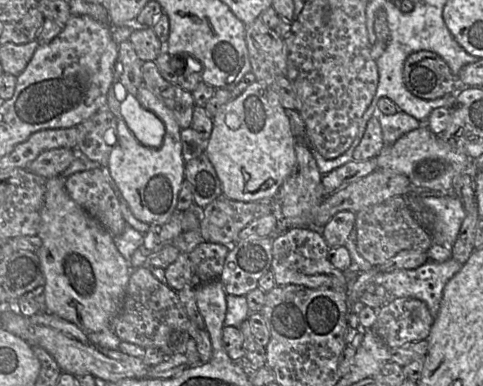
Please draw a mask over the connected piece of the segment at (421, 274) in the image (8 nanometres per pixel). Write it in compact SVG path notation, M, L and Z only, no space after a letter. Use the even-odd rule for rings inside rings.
M453 257L444 262L428 259L416 269L377 273L374 284L383 286L391 298L415 298L423 301L435 318L446 283L462 266Z

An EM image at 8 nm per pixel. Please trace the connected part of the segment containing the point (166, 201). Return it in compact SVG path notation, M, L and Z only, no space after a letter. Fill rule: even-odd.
M144 84L139 87L136 98L145 110L154 113L162 121L165 127L162 143L159 147L143 145L125 120L119 118L115 127L117 141L110 151L107 167L134 217L149 225L162 224L176 210L178 194L185 180L181 127L173 112Z

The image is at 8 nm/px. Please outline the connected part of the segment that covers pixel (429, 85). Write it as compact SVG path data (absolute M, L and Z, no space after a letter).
M421 50L410 54L404 63L404 84L415 96L433 100L457 93L458 80L438 54Z

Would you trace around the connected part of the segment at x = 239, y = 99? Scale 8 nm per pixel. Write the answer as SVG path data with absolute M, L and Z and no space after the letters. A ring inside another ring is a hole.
M255 80L215 113L205 153L221 182L222 194L231 200L254 202L276 196L295 164L295 143L278 95L270 86Z

